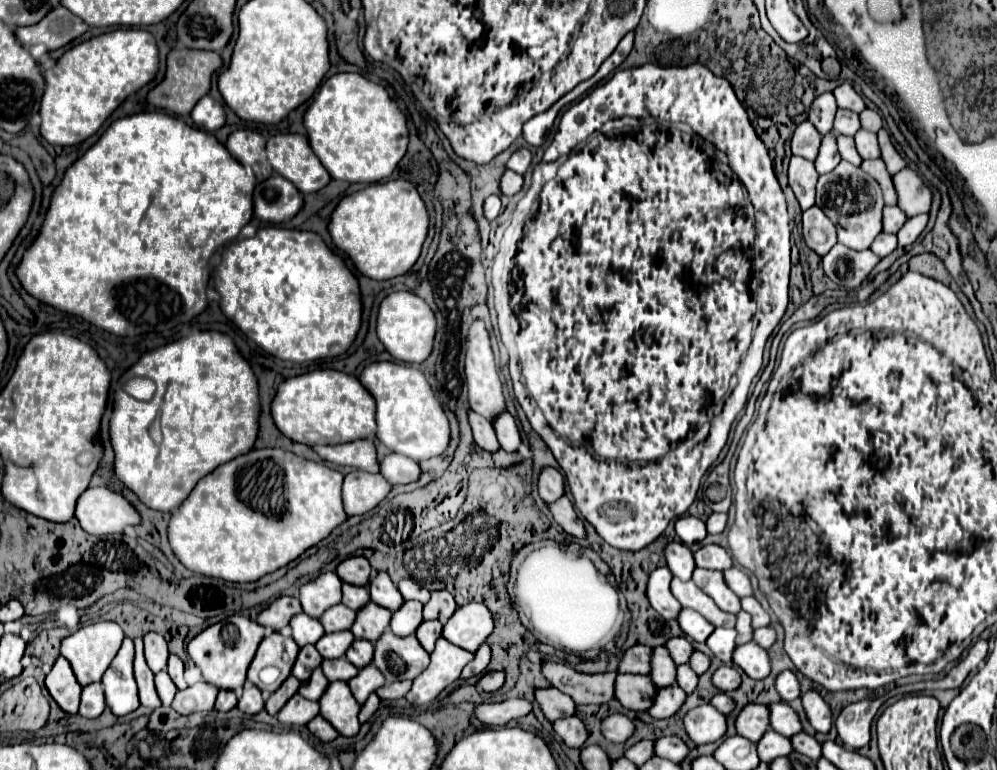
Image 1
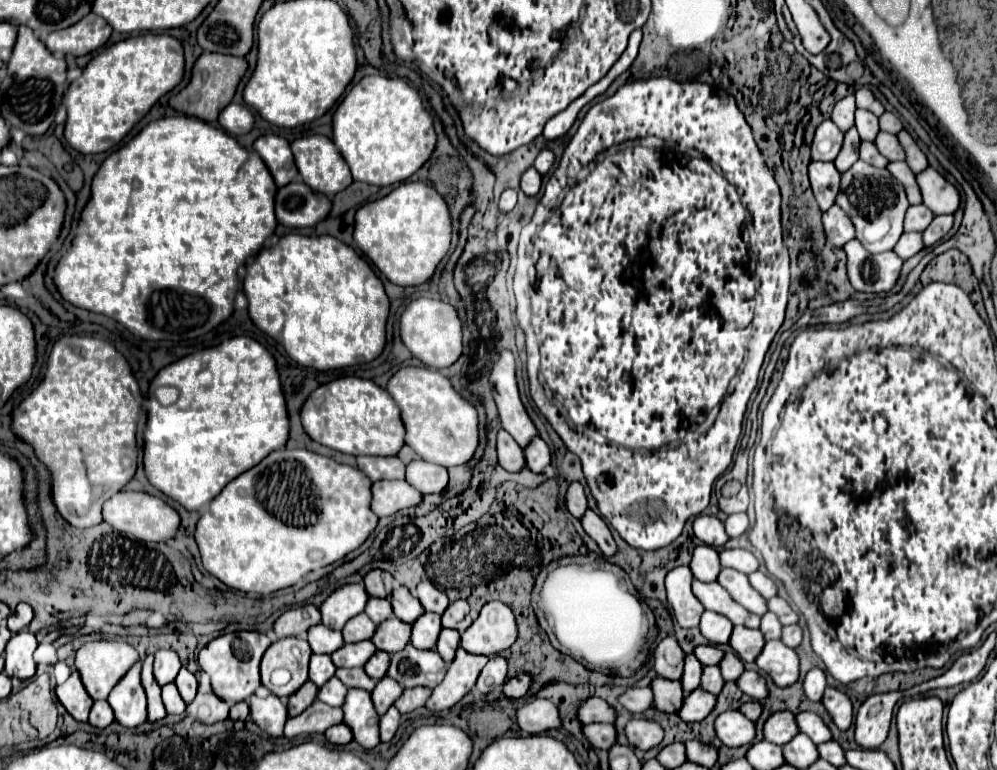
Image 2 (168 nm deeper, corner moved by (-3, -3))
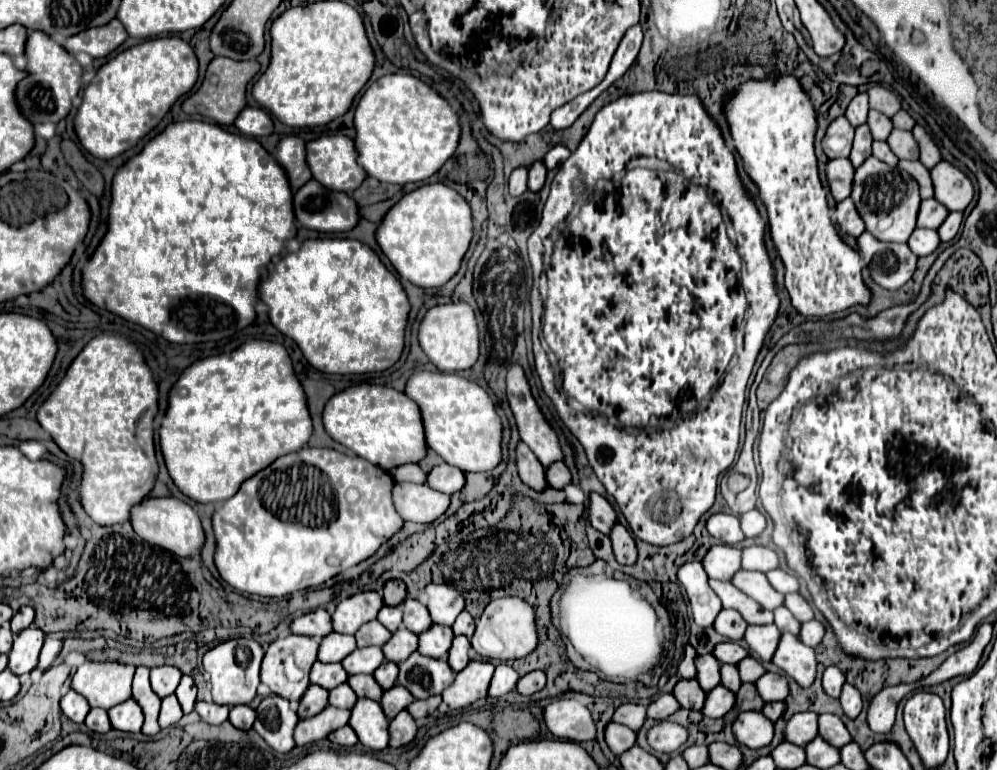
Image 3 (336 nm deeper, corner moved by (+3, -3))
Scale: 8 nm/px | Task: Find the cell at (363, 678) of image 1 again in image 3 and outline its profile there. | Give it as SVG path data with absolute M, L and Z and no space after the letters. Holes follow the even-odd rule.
M394 685L392 689L384 691L380 705L382 705L386 717L394 719L400 711L406 709L406 705L410 705L410 701L414 701L412 693L406 687L402 687L402 685Z

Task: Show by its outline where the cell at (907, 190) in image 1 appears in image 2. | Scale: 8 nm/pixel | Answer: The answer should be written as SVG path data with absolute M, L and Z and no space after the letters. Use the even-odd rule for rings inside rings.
M932 167L916 175L916 183L922 193L922 205L932 209L934 215L954 213L960 203L960 195L954 185L950 185L938 171Z

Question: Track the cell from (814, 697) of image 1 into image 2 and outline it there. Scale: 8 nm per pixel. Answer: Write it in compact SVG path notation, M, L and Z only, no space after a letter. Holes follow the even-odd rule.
M828 687L824 691L822 705L824 705L824 709L828 711L828 715L832 717L834 725L840 731L846 731L852 725L854 713L852 713L852 703L850 703L850 699L848 699L846 693L842 693L842 691L834 689L834 687Z

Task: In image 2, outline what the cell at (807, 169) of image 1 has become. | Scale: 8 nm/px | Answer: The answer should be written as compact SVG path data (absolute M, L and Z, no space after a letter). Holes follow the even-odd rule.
M810 161L808 177L820 211L826 211L828 207L834 205L834 197L840 189L840 173L836 171L834 163Z

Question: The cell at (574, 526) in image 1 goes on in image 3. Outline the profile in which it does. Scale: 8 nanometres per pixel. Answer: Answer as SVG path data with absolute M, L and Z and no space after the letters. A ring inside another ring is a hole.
M616 525L610 533L612 545L614 545L614 555L616 561L622 565L634 565L638 559L638 549L636 549L636 539L624 525Z

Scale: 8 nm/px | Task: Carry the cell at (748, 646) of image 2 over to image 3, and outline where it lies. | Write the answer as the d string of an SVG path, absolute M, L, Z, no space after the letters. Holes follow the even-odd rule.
M750 625L744 635L752 655L758 657L762 663L766 663L766 667L774 657L774 649L778 647L778 637L780 629L776 625Z

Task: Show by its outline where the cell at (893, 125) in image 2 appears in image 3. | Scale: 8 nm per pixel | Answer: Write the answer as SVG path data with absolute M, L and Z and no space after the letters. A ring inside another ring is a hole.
M898 111L892 117L892 123L896 129L914 129L914 125L916 125L916 121L912 119L912 115L908 111Z

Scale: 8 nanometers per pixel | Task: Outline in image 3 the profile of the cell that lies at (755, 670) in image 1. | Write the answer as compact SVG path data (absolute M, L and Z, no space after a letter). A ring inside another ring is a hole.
M782 633L780 645L774 653L774 665L778 665L800 687L810 687L816 679L816 651L804 645L792 633Z

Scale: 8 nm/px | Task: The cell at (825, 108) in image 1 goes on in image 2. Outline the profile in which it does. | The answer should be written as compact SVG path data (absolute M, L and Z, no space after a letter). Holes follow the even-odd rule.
M846 95L844 99L840 99L834 105L834 109L830 113L830 119L838 125L840 131L848 131L854 125L854 109L856 109L854 95Z

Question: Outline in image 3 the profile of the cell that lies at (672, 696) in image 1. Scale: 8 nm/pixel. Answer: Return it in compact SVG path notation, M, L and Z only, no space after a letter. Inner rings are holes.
M720 685L708 693L702 713L716 719L716 717L724 717L734 705L736 705L736 693Z

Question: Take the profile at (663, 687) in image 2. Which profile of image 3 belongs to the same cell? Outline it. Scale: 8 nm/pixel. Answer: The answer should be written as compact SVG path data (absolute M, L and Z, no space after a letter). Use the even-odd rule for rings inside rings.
M682 679L674 687L674 697L678 699L678 703L684 709L698 709L700 711L706 701L706 691L698 685L696 679Z

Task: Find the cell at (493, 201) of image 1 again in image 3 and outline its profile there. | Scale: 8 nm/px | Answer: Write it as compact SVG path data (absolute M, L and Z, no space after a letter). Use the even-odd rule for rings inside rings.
M516 167L510 175L508 187L510 187L510 195L522 195L528 187L526 187L526 177L528 177L528 167Z

